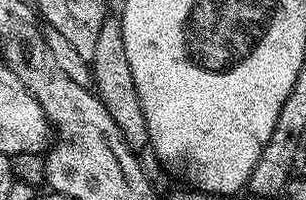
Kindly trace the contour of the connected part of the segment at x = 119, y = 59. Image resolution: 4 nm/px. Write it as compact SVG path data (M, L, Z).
M106 17L103 21L103 25L99 28L99 37L95 44L91 66L95 94L107 109L107 113L111 113L111 121L119 125L119 133L123 133L125 144L137 153L141 153L143 149L146 150L149 147L147 117L143 117L143 105L135 89L135 77L131 77L131 65L127 65L127 48L123 45L120 18Z

